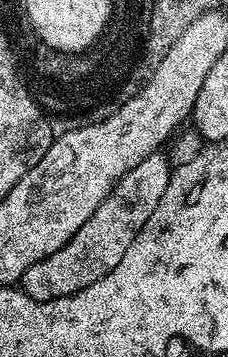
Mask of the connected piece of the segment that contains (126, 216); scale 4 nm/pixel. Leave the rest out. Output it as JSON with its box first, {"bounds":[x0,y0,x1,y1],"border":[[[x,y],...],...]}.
{"bounds":[19,152,171,302],"border":[[[158,152],[147,156],[147,160],[139,160],[139,164],[135,164],[135,168],[127,172],[127,176],[117,181],[103,204],[95,208],[91,220],[87,220],[87,224],[83,224],[83,228],[79,228],[79,232],[75,232],[75,236],[71,236],[71,240],[67,240],[67,244],[59,248],[59,252],[51,252],[51,256],[27,268],[19,283],[20,289],[27,296],[46,302],[71,296],[87,288],[87,284],[95,284],[95,280],[107,276],[107,272],[111,272],[115,264],[123,260],[123,252],[131,248],[131,240],[135,240],[151,212],[155,212],[155,204],[163,200],[163,192],[171,173],[171,162],[163,155],[164,153]]]}

